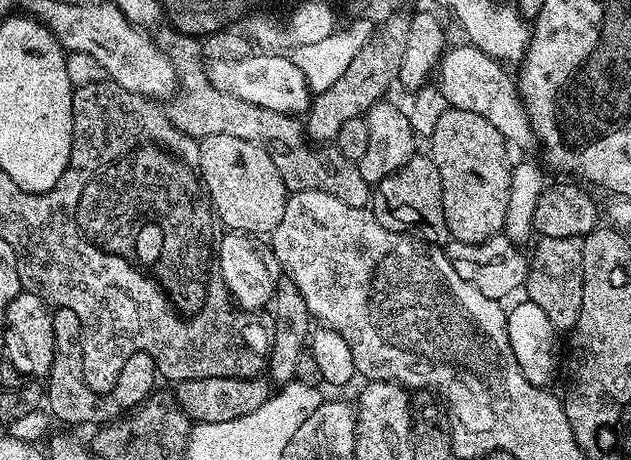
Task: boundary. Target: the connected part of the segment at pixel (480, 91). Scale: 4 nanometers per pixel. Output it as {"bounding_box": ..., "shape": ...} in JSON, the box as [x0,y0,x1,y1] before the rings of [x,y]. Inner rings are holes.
{"bounding_box":[435,42,538,154],"shape":[[[461,42],[458,48],[450,47],[442,56],[439,67],[435,72],[435,80],[438,80],[439,91],[444,96],[448,107],[459,110],[471,110],[471,114],[479,114],[479,118],[487,118],[499,134],[503,134],[505,143],[517,148],[521,154],[533,154],[538,151],[537,135],[529,121],[529,115],[525,110],[525,104],[521,101],[521,95],[517,90],[517,81],[511,75],[508,76],[506,65],[498,60],[492,60],[483,50],[476,48],[474,44]]]}

